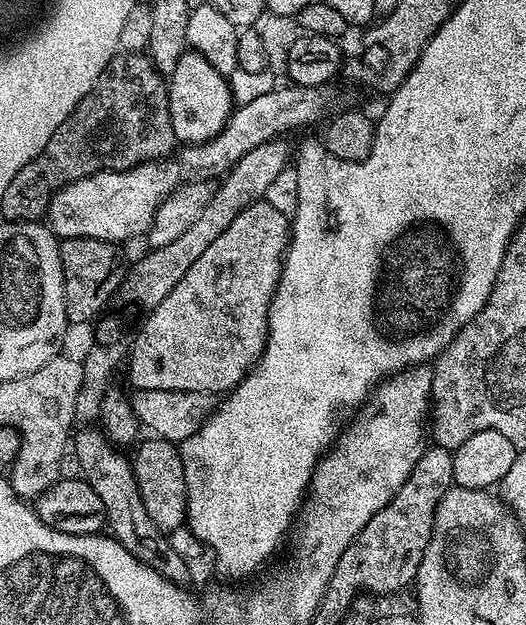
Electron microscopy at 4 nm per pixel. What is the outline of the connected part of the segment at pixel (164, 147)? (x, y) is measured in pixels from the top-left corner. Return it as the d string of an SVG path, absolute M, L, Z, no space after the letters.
M129 53L124 58L112 64L103 82L96 88L97 104L86 115L78 114L72 122L58 130L53 142L47 148L49 160L42 165L41 172L17 195L18 220L44 220L49 209L50 195L59 188L66 187L68 183L85 179L97 171L129 171L132 167L138 167L140 163L165 161L172 156L169 154L173 150L174 152L178 150L175 129L171 125L169 89L166 80L148 54Z

